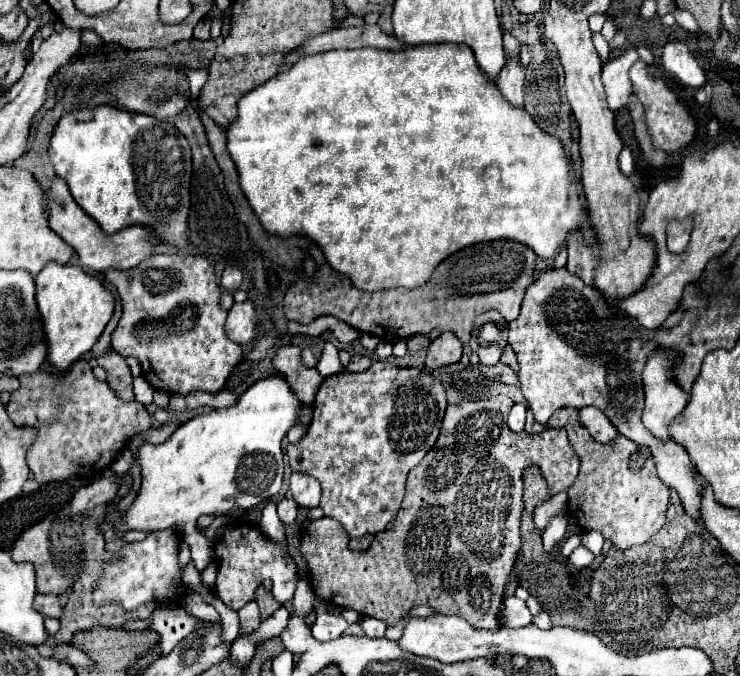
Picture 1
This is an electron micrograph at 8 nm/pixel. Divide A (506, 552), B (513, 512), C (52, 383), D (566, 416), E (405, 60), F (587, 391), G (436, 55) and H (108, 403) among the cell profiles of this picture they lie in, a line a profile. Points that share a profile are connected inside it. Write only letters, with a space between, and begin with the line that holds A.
A B
C H
D
E G
F

